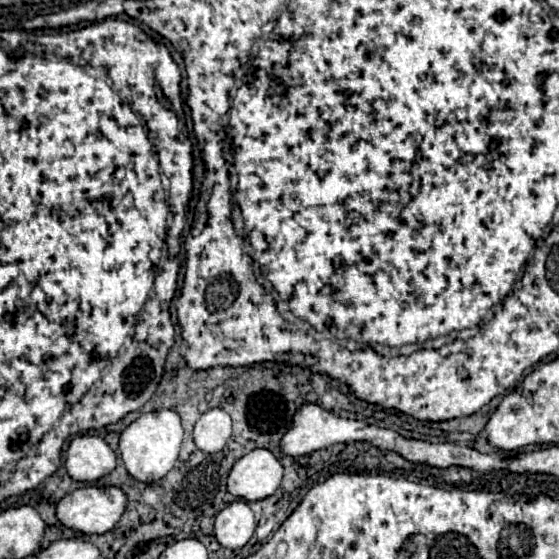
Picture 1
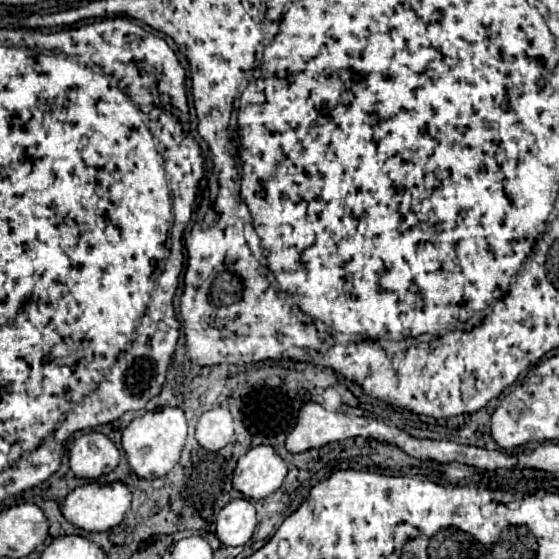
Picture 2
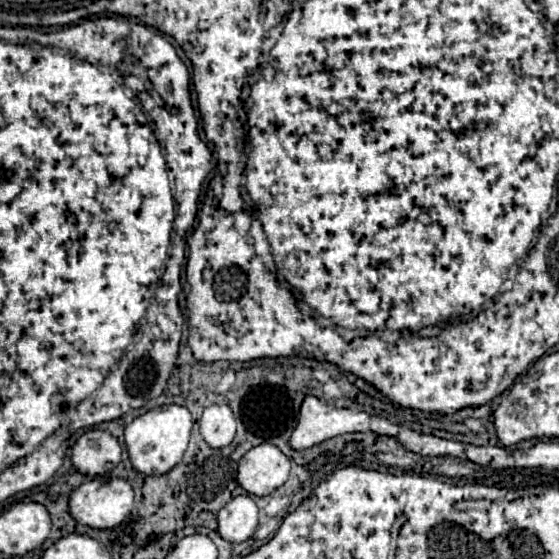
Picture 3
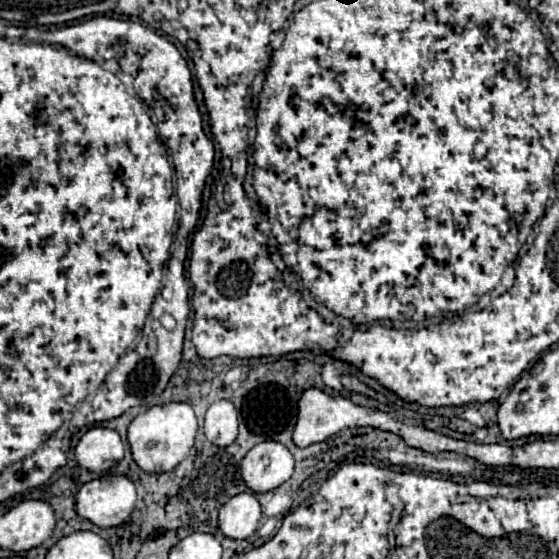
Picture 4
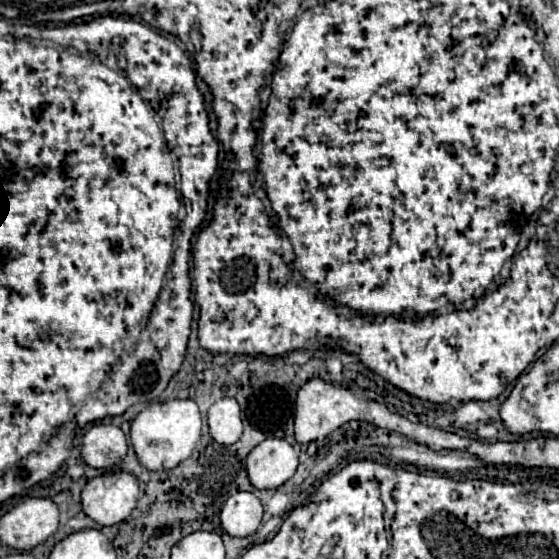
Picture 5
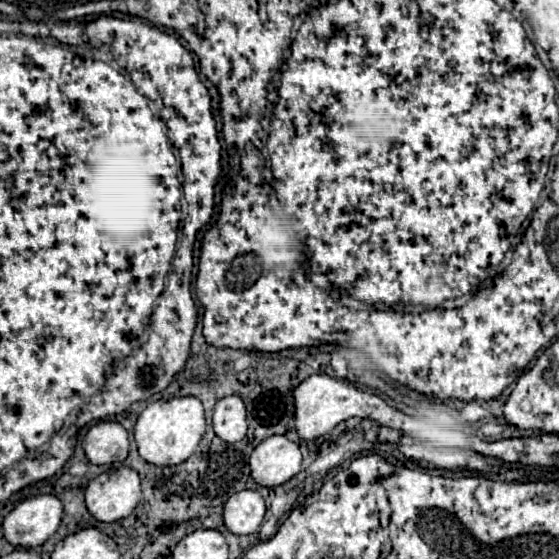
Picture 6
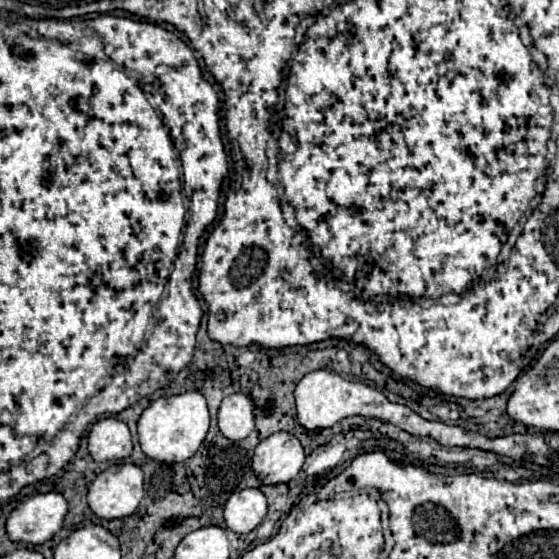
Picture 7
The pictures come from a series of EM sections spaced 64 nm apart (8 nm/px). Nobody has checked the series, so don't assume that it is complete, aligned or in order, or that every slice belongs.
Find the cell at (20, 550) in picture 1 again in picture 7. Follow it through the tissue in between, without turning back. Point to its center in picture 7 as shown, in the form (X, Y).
(35, 521)

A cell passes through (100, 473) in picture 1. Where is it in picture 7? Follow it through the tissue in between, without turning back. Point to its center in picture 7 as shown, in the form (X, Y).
(110, 439)

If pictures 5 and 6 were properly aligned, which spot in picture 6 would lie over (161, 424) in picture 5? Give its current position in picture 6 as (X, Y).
(161, 424)

